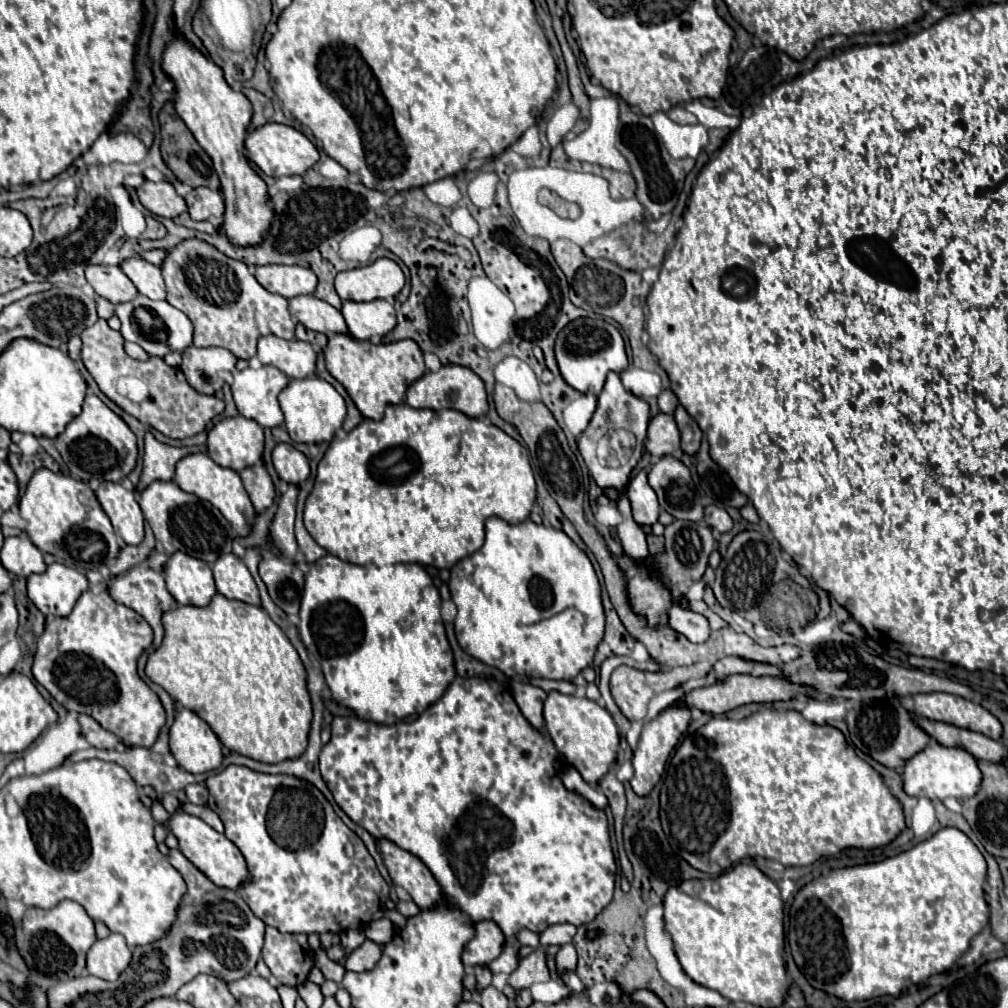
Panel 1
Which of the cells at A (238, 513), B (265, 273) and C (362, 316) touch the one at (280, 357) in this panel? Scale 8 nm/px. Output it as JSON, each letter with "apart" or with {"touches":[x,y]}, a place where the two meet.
{"A":"apart","B":"apart","C":"apart"}

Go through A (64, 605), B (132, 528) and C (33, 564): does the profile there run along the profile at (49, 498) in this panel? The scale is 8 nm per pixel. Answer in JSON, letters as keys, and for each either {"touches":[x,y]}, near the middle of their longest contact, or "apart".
{"A":{"touches":[69,566]},"B":{"touches":[108,518]},"C":{"touches":[33,543]}}

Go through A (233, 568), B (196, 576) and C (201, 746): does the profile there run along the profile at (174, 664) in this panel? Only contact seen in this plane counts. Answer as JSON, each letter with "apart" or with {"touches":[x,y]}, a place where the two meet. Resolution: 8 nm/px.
{"A":{"touches":[238,600]},"B":{"touches":[198,606]},"C":{"touches":[206,722]}}

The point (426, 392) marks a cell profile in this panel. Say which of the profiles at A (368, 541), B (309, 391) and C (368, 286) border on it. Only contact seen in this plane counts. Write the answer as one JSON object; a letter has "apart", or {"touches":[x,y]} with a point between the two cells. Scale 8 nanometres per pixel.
{"A":{"touches":[443,408]},"B":"apart","C":"apart"}

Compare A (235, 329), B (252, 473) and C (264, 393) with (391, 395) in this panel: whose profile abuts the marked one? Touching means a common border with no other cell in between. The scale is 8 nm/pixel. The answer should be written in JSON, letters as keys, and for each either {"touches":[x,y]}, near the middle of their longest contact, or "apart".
{"A":"apart","B":"apart","C":"apart"}

